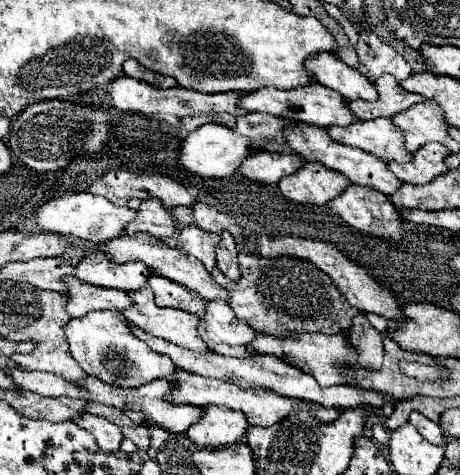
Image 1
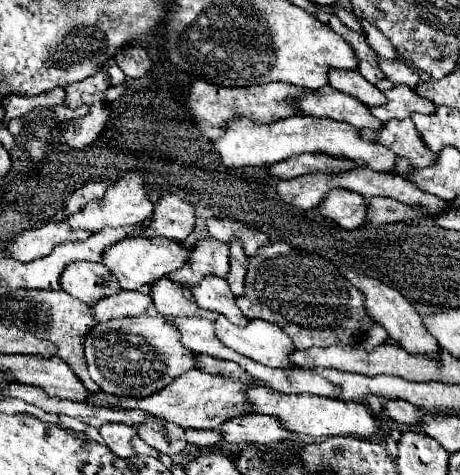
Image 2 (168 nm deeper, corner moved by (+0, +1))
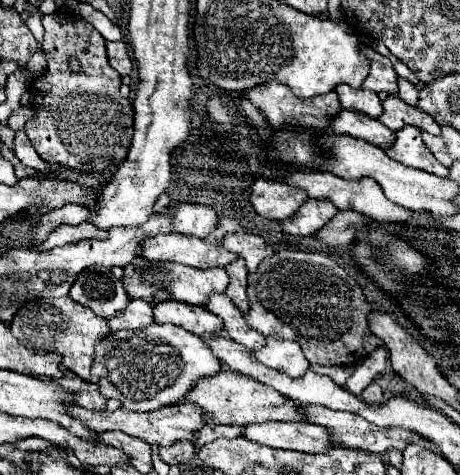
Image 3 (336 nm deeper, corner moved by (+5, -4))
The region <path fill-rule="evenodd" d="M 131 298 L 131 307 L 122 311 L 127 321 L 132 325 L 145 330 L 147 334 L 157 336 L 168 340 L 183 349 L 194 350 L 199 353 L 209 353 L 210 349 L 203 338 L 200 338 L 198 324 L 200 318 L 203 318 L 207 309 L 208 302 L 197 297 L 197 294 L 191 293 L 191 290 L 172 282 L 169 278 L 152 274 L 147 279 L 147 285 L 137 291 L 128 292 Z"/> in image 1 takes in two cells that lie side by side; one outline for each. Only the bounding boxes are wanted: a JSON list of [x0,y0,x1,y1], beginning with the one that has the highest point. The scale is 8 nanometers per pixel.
[[147,274,208,319],[122,285,210,353]]

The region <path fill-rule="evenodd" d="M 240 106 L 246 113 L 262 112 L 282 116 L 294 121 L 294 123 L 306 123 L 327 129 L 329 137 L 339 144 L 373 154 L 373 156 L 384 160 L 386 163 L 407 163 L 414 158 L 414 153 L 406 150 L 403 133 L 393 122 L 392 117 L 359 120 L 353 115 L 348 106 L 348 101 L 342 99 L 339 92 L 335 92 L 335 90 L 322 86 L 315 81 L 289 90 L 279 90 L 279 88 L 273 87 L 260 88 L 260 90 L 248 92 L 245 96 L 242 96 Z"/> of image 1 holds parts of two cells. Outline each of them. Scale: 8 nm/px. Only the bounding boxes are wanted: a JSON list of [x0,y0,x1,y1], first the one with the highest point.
[[240,81,359,129],[327,117,414,163]]

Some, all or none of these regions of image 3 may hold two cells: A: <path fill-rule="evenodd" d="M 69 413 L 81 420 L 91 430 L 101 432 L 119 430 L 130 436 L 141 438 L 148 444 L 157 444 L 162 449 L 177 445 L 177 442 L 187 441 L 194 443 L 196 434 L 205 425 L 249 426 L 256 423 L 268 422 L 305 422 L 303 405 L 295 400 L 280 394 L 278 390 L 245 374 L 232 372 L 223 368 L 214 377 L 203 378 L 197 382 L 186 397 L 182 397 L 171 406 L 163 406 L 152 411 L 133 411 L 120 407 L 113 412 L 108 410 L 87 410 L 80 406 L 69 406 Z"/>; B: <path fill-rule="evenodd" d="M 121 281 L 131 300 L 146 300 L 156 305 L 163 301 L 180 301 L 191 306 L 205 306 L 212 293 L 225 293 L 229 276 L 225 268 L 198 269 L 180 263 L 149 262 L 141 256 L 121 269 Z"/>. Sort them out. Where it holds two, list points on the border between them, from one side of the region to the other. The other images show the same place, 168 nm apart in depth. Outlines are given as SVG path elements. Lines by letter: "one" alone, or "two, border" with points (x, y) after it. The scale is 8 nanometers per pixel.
A: two, border (180, 400), (193, 401), (202, 410), (206, 424)
B: one

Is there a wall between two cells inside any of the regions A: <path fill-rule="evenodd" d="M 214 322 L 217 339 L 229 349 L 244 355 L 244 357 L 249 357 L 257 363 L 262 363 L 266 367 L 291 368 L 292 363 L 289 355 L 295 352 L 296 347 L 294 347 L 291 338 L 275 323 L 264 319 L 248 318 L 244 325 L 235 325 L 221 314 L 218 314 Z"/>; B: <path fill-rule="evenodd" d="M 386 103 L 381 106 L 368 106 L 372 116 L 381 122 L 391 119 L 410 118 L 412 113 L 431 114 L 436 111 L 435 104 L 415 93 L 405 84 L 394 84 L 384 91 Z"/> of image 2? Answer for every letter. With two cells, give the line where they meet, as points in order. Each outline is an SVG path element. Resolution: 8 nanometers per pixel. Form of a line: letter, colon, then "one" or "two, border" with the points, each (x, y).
A: one
B: one

